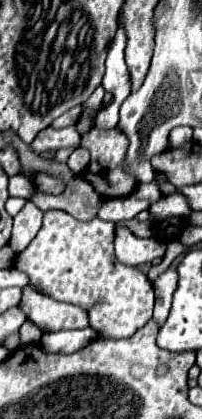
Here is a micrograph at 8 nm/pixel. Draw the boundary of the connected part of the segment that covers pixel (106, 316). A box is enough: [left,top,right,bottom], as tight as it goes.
[16,211,154,339]

